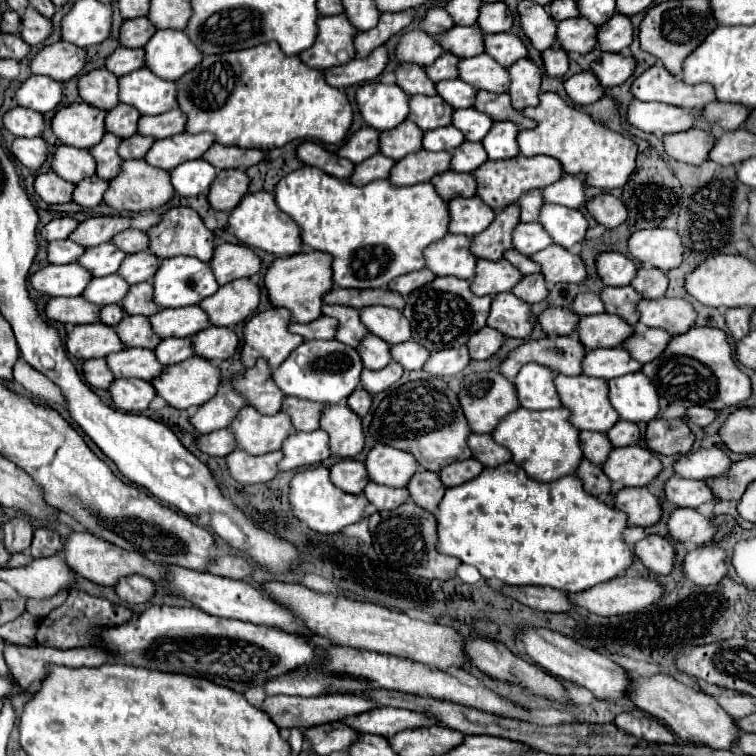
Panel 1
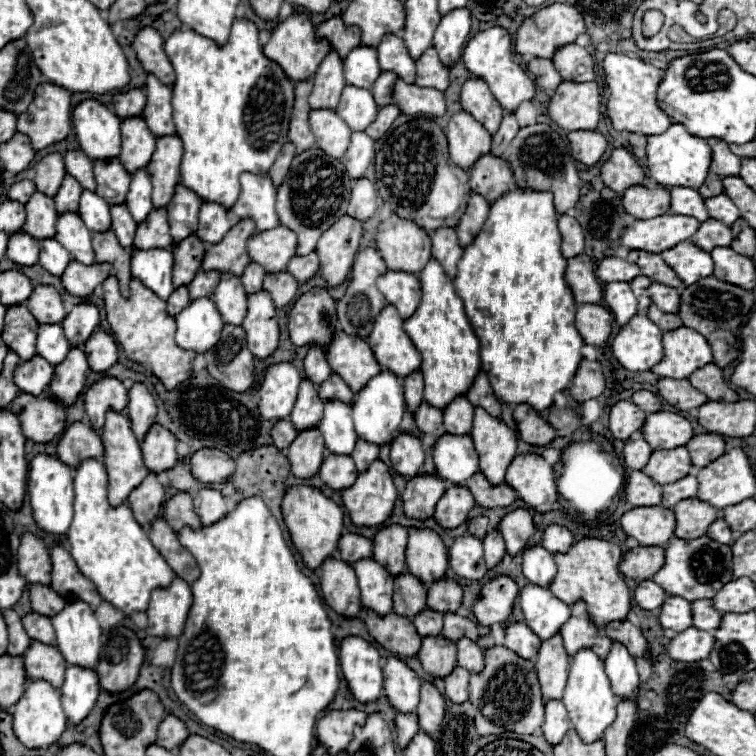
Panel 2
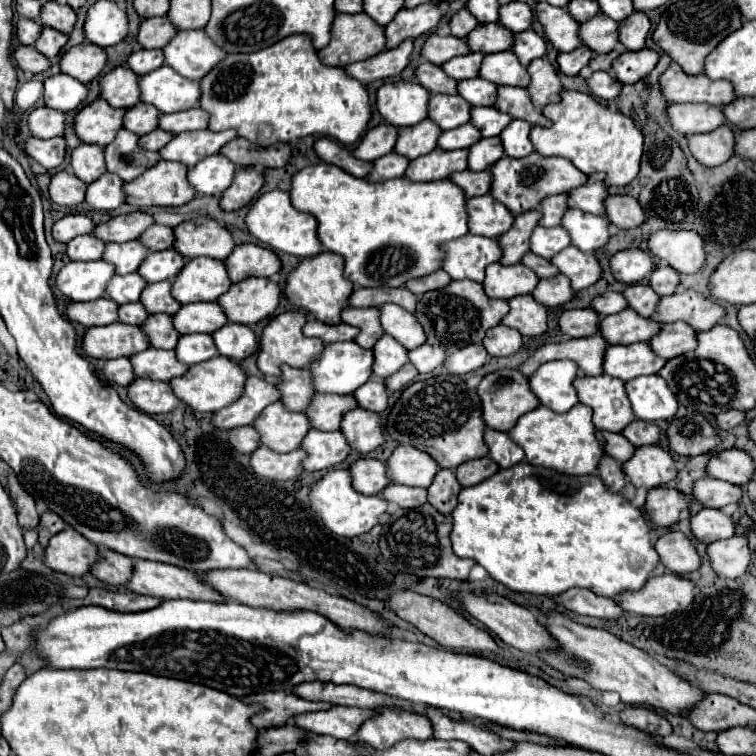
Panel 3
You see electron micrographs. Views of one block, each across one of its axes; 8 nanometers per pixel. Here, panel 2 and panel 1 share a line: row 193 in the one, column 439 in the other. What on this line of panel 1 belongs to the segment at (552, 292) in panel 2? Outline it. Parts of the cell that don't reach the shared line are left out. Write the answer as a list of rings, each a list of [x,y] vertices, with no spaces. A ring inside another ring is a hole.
[[[514,462],[484,472],[460,486],[448,488],[438,512],[438,550],[476,566],[484,578],[496,578],[508,586],[550,586],[566,592],[584,592],[626,572],[636,560],[634,548],[624,542],[628,520],[624,512],[588,496],[578,476],[564,476],[554,482],[538,482]]]

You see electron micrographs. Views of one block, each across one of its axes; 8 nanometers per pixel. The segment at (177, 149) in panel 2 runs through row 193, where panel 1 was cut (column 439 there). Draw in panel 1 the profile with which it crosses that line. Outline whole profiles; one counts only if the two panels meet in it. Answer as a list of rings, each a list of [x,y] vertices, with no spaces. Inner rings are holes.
[[[418,150],[402,160],[396,162],[396,166],[390,172],[390,182],[394,186],[412,186],[420,182],[430,182],[432,176],[448,172],[452,162],[450,152],[428,152]]]

